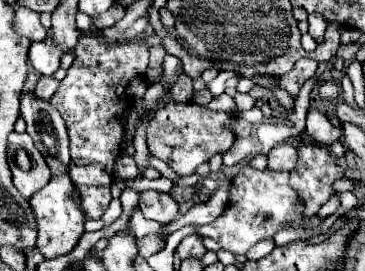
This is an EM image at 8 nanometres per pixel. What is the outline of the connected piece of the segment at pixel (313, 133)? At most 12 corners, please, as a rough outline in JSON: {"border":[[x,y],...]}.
{"border":[[310,106],[306,134],[322,146],[342,136],[342,128]]}

